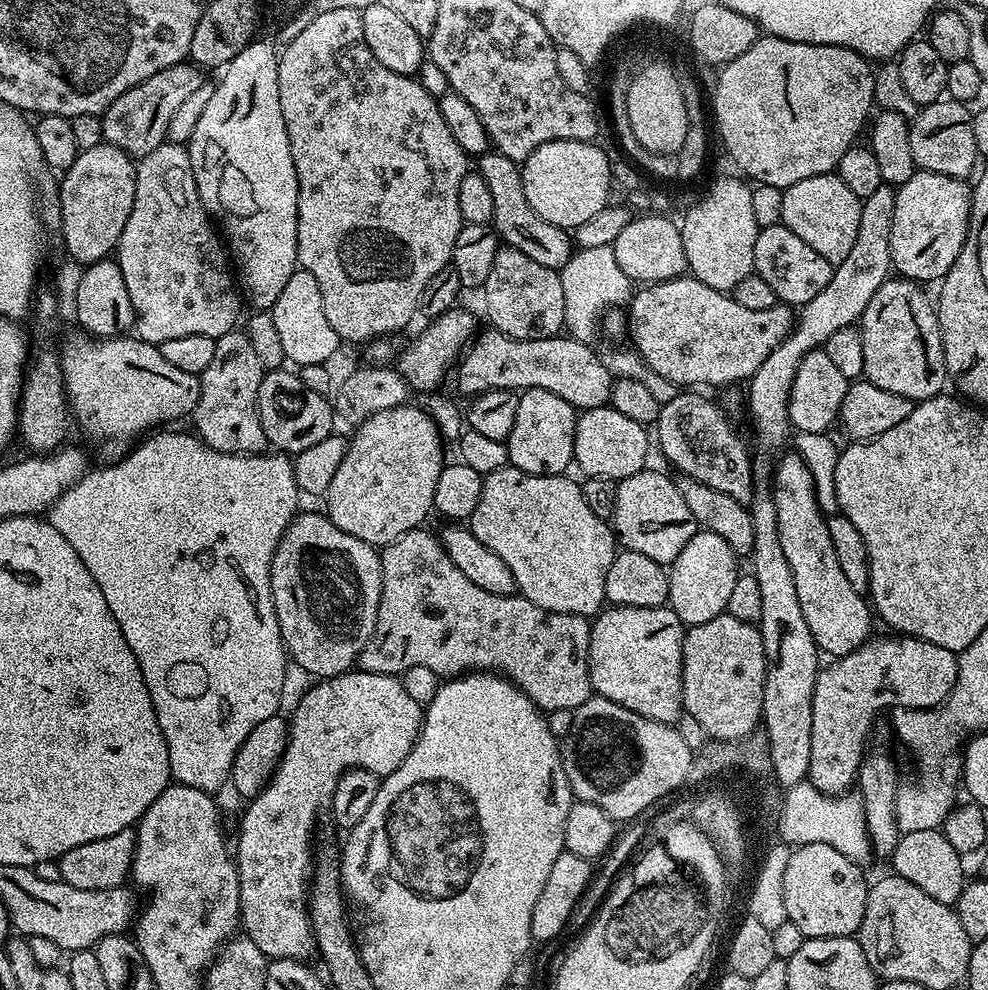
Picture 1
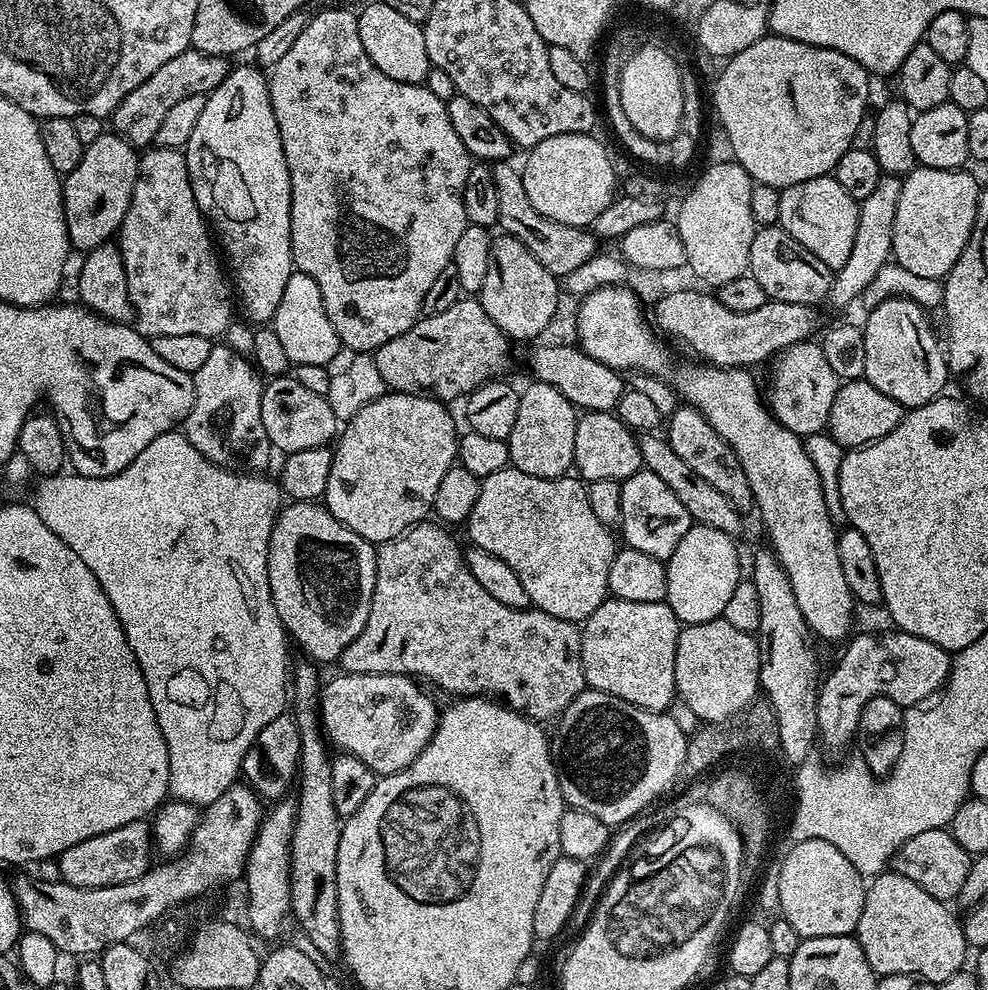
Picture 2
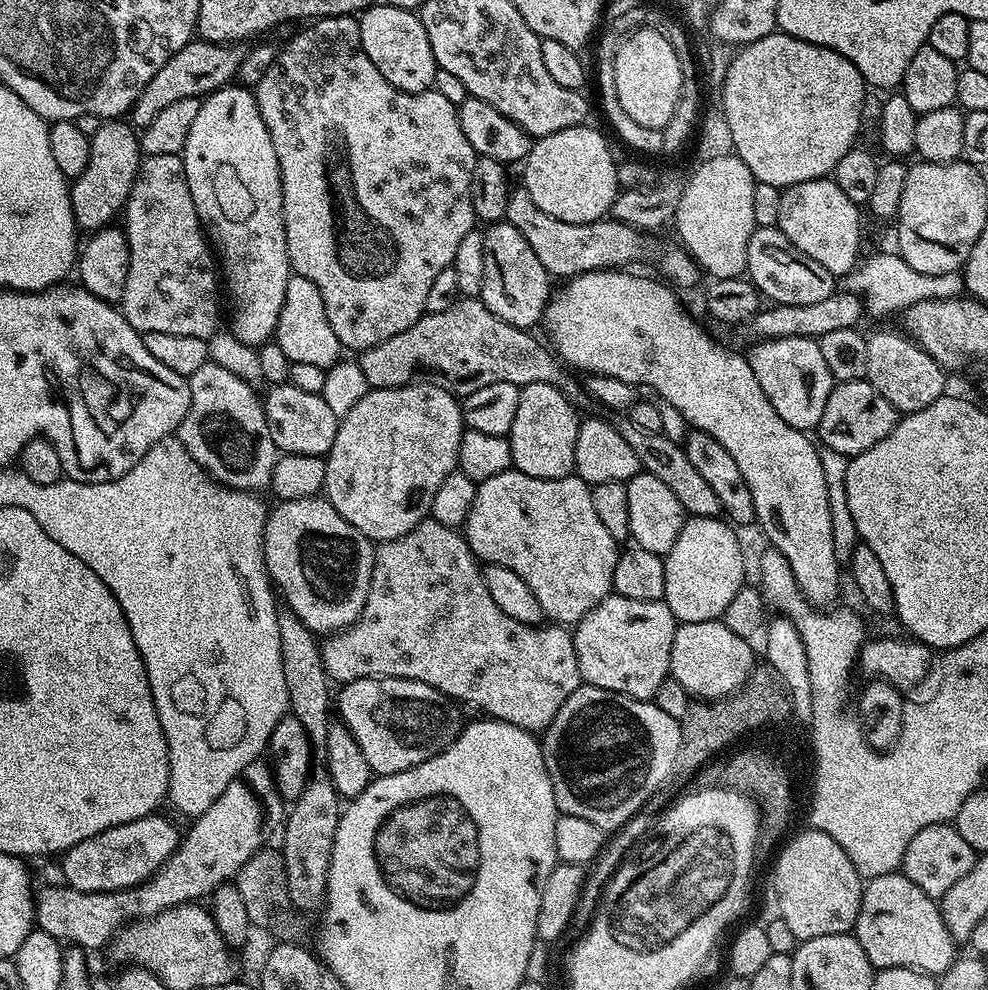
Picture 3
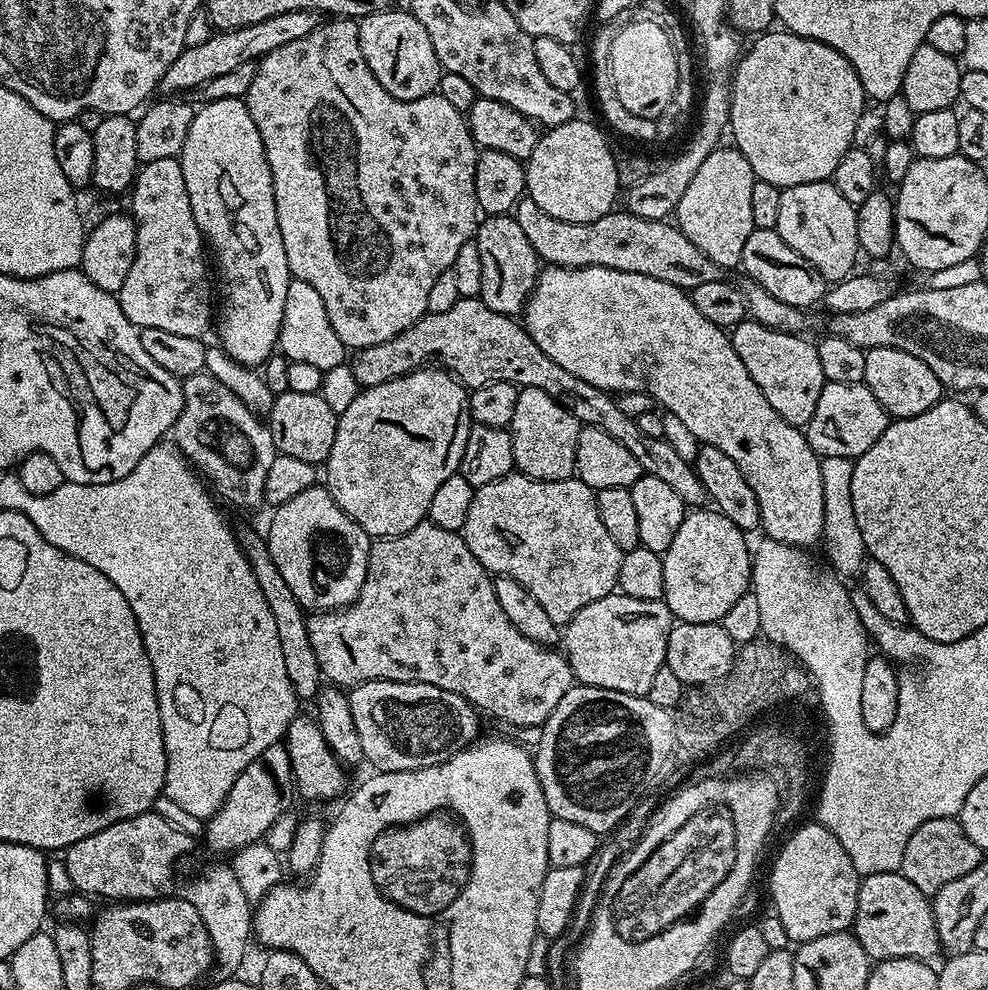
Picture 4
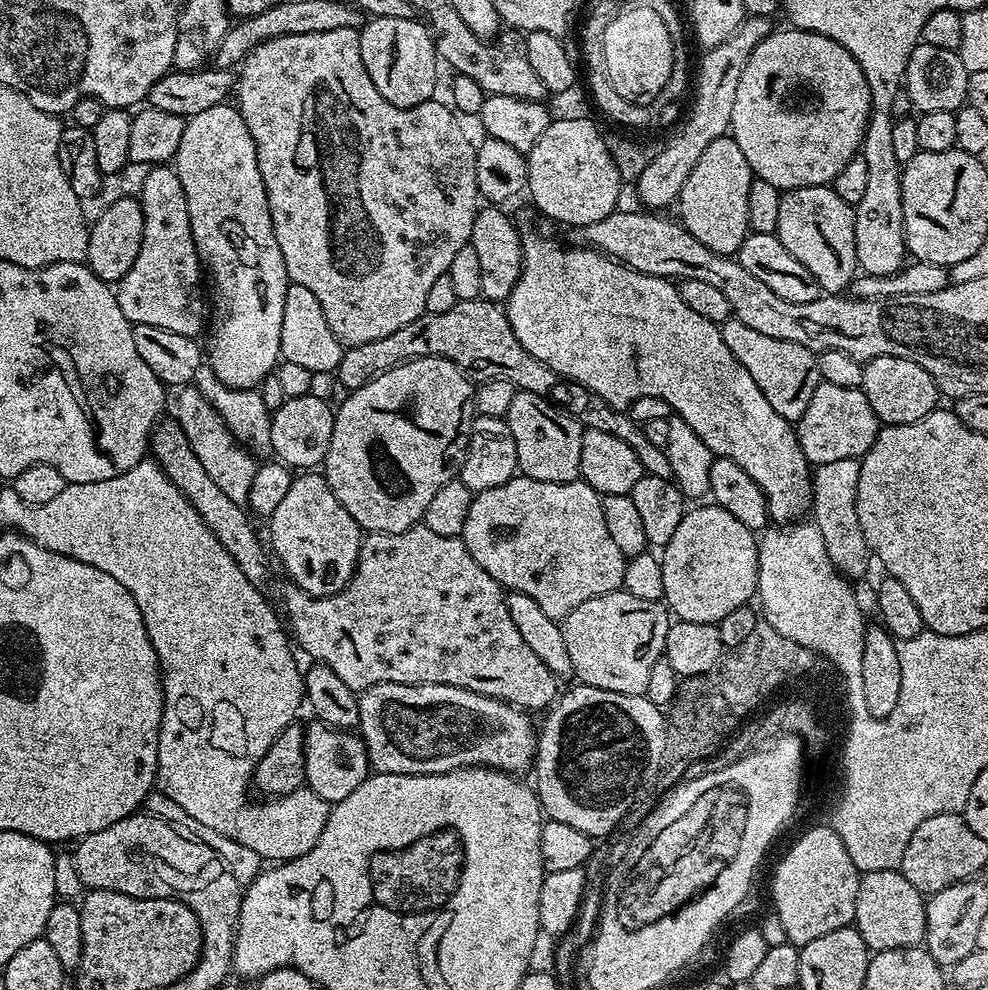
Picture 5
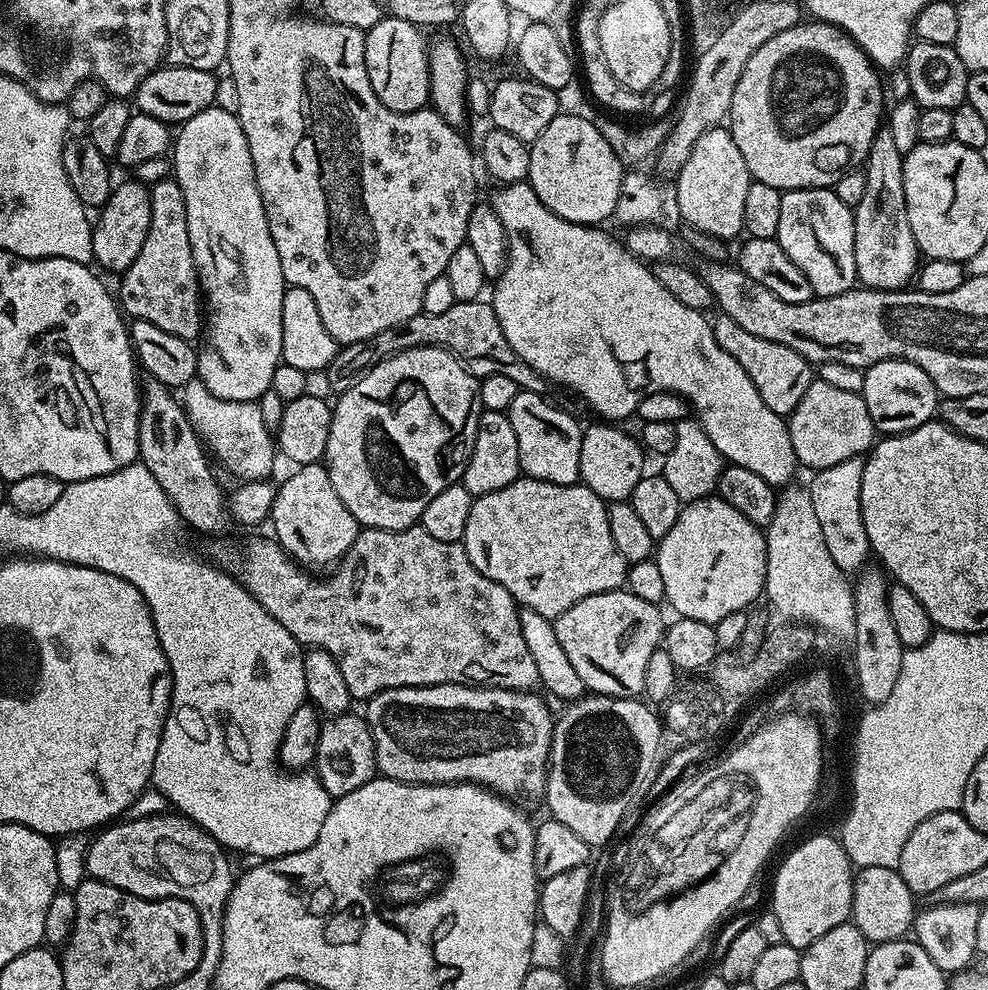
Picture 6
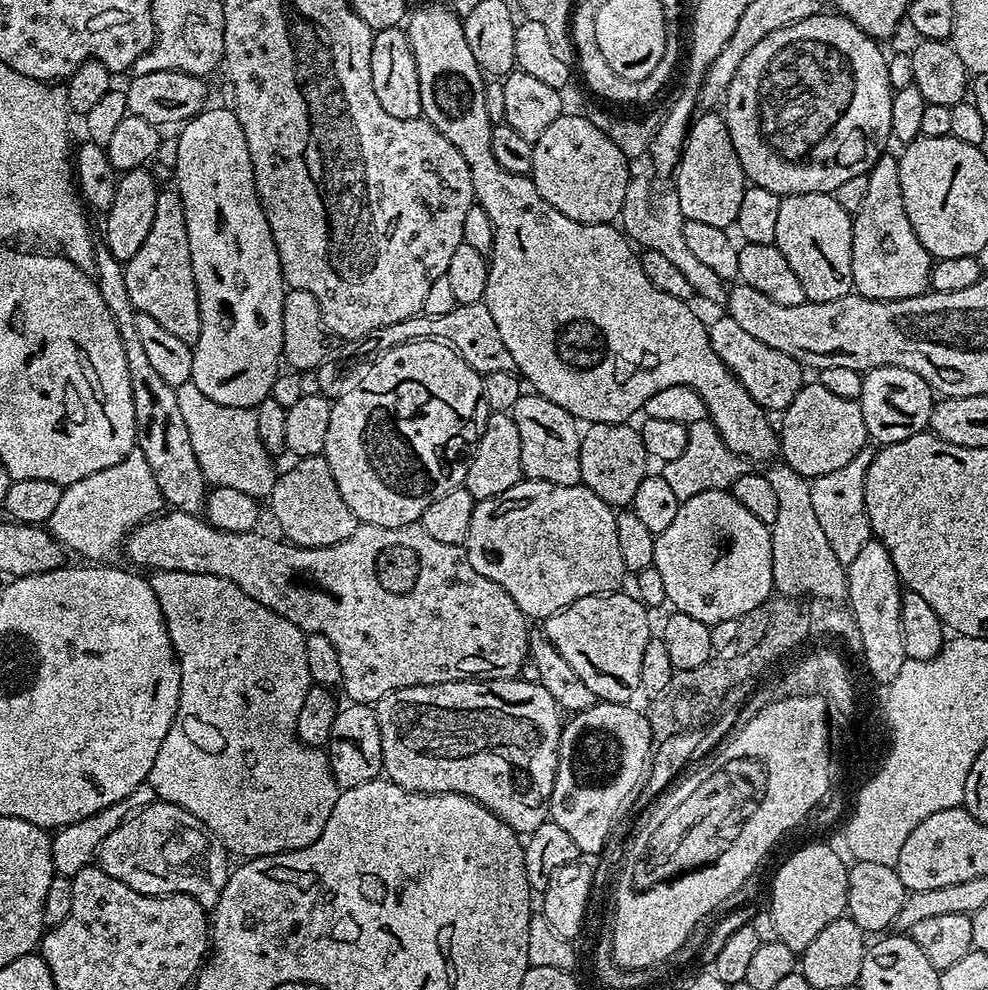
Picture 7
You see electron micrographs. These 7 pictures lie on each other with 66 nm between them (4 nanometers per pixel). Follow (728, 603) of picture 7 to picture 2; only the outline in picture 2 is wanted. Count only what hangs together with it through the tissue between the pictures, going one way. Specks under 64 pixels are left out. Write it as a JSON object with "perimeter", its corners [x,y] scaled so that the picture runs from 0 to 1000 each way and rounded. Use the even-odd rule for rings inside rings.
{"perimeter":[[[701,528],[700,533],[694,535],[694,543],[686,547],[682,560],[674,568],[674,608],[689,631],[710,630],[732,623],[735,608],[743,601],[743,592],[747,592],[751,585],[749,558],[745,548],[742,542],[731,539],[731,535],[723,535],[723,531]]]}

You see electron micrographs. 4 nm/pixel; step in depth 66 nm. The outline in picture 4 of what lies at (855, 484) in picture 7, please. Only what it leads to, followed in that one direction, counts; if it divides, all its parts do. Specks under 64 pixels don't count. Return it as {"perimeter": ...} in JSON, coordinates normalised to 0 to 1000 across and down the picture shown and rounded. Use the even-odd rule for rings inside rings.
{"perimeter":[[[835,461],[831,464],[832,475],[832,515],[834,516],[834,539],[832,555],[842,569],[841,577],[847,583],[869,583],[874,577],[877,547],[872,547],[872,535],[864,523],[864,503],[860,503],[860,483],[864,483],[864,468],[857,461]]]}

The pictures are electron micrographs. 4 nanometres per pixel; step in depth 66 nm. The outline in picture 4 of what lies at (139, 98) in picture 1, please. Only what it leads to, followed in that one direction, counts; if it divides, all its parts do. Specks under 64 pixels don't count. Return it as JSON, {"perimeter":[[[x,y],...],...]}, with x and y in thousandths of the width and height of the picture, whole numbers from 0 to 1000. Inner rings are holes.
{"perimeter":[[[304,9],[279,14],[268,21],[245,26],[241,30],[216,31],[215,35],[209,38],[209,42],[191,45],[180,55],[180,59],[176,59],[172,71],[168,71],[168,75],[162,80],[161,92],[166,95],[190,95],[186,93],[192,92],[193,89],[205,90],[215,81],[237,72],[245,64],[254,65],[262,62],[263,58],[273,55],[273,51],[289,46],[289,42],[310,38],[310,34],[324,27],[325,23],[325,17],[321,13]]]}

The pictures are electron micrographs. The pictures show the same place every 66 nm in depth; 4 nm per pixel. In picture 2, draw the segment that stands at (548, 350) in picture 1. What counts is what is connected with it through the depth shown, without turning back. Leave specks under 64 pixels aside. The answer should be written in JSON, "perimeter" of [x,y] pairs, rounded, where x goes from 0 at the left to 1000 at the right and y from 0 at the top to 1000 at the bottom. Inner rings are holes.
{"perimeter":[[[582,346],[551,347],[539,354],[534,368],[546,387],[561,390],[591,416],[619,416],[634,394],[633,381],[624,373],[597,362],[597,358],[590,356]]]}

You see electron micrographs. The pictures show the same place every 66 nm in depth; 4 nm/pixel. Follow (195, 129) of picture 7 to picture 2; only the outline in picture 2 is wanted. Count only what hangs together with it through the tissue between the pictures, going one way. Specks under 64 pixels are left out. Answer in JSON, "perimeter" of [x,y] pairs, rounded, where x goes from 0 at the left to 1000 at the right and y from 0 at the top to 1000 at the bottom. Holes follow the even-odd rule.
{"perimeter":[[[247,65],[244,69],[236,68],[231,78],[216,93],[210,94],[209,108],[204,110],[200,127],[196,127],[196,135],[192,135],[192,143],[189,149],[185,151],[185,155],[190,165],[196,200],[200,204],[202,215],[221,239],[222,249],[233,272],[233,283],[237,288],[242,310],[243,307],[247,310],[248,317],[252,319],[250,322],[256,328],[267,329],[281,313],[281,305],[285,305],[289,285],[294,285],[294,277],[298,274],[294,244],[296,197],[294,172],[289,168],[289,156],[285,152],[281,123],[273,107],[271,83],[262,68],[252,65]]]}

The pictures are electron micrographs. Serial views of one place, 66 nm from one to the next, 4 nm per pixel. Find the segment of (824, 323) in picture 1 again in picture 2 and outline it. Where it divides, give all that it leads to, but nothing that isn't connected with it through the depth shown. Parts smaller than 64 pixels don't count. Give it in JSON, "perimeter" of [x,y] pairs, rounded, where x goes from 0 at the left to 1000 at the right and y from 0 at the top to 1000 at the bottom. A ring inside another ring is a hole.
{"perimeter":[[[892,177],[889,189],[877,201],[869,203],[868,232],[864,232],[864,253],[860,253],[860,261],[856,261],[856,269],[852,269],[845,276],[836,300],[837,306],[842,306],[846,311],[854,311],[865,303],[867,306],[873,300],[877,289],[885,285],[885,277],[889,277],[889,273],[893,273],[893,269],[900,266],[905,240],[905,216],[909,216],[909,196],[913,196],[914,187],[914,181],[910,177]]]}

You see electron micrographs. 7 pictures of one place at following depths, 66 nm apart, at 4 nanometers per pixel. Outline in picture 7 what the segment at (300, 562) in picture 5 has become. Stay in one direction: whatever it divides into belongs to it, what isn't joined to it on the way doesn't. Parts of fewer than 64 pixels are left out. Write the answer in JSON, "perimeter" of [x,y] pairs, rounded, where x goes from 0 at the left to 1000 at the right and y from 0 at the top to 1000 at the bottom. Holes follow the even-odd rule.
{"perimeter":[[[327,460],[310,461],[299,468],[297,473],[280,480],[273,502],[275,521],[280,531],[287,536],[284,537],[286,544],[304,554],[329,554],[354,543],[362,526],[354,511],[346,507],[338,479],[334,479],[334,471],[328,466]]]}

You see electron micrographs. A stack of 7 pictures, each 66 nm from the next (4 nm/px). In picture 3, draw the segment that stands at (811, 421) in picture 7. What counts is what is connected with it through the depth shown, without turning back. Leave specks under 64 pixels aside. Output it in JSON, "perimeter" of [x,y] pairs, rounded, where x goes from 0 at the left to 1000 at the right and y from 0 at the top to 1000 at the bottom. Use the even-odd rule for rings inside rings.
{"perimeter":[[[852,384],[843,391],[840,402],[836,402],[836,414],[832,414],[829,447],[834,453],[844,455],[848,459],[859,463],[872,459],[885,451],[885,446],[893,446],[901,434],[905,434],[909,417],[889,394],[879,385],[873,384]]]}

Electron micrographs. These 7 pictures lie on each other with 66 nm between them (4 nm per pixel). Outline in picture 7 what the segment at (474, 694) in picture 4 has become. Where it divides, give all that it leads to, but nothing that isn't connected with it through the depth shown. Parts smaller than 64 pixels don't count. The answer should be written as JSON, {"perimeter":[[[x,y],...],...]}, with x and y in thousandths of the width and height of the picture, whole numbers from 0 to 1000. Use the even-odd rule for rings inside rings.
{"perimeter":[[[166,515],[159,520],[151,521],[139,533],[130,538],[123,551],[123,558],[130,561],[131,568],[129,567],[129,569],[142,576],[154,574],[155,579],[191,578],[192,580],[220,582],[226,586],[232,586],[265,612],[269,612],[285,624],[298,628],[298,632],[302,632],[310,640],[317,638],[334,644],[338,657],[342,657],[342,670],[346,673],[346,685],[348,686],[346,698],[352,702],[351,706],[357,711],[380,712],[382,707],[399,697],[431,693],[432,691],[446,691],[447,689],[460,689],[461,687],[517,687],[529,680],[526,678],[529,677],[530,671],[532,675],[532,668],[535,666],[535,627],[528,620],[528,616],[524,616],[520,604],[516,604],[516,600],[512,600],[512,596],[508,596],[508,592],[504,592],[504,588],[496,588],[496,584],[492,584],[492,580],[484,580],[484,576],[480,576],[480,572],[476,572],[476,564],[471,551],[442,547],[435,539],[431,539],[431,535],[424,527],[403,531],[402,533],[361,528],[358,539],[354,539],[354,543],[350,543],[338,552],[304,554],[301,549],[293,549],[286,543],[278,545],[275,541],[266,541],[263,535],[225,537],[201,520],[192,517]]]}

